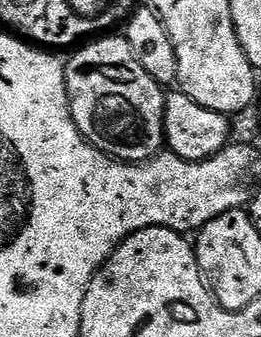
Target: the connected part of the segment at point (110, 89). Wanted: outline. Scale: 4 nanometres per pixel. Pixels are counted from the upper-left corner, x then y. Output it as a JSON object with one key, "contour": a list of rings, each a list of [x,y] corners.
{"contour":[[[111,35],[95,39],[100,41],[92,40],[87,43],[92,45],[87,45],[84,49],[76,48],[71,62],[66,62],[67,98],[71,104],[71,114],[79,133],[94,149],[100,149],[116,161],[149,161],[152,157],[158,157],[165,145],[164,86],[158,85],[149,71],[137,63],[126,36],[107,36]]]}

